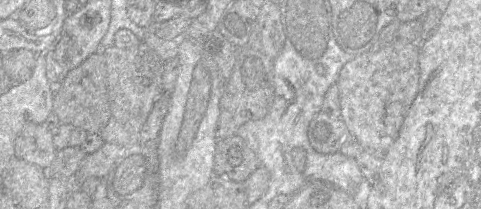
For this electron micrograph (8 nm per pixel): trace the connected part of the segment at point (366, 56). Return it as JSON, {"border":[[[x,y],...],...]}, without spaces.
{"border":[[[393,40],[388,45],[369,50],[344,64],[337,85],[341,119],[362,146],[384,154],[399,135],[405,117],[418,93],[419,43]]]}

